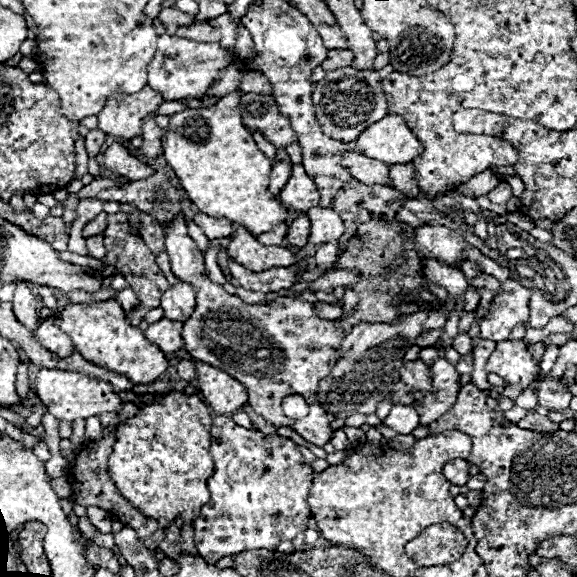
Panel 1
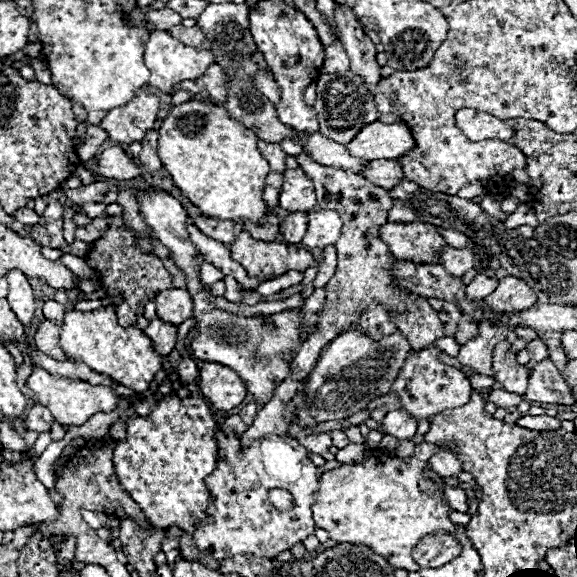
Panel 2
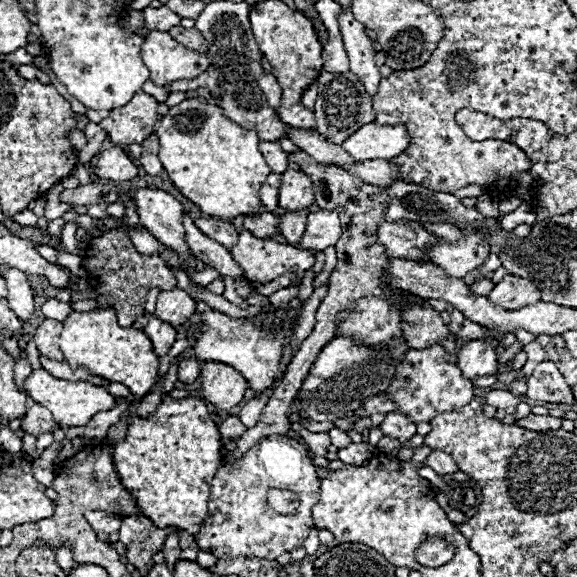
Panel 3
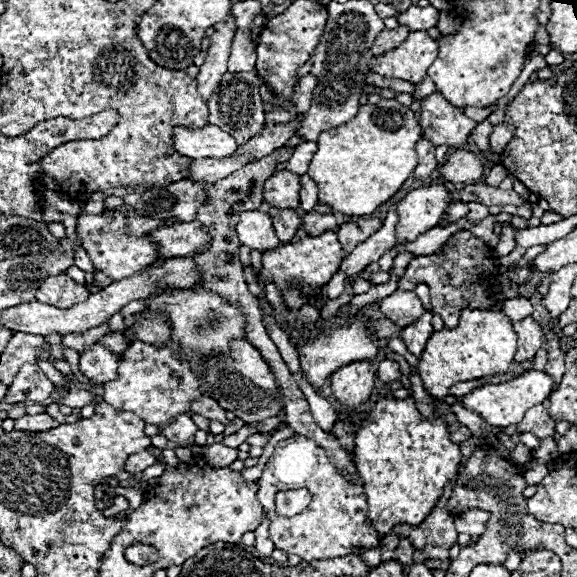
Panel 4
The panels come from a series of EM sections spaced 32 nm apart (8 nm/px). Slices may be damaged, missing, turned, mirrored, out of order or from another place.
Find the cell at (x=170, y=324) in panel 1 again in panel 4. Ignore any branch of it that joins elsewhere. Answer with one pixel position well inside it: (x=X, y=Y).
(x=415, y=334)

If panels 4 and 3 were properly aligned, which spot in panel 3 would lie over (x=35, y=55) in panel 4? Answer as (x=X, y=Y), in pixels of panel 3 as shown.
(x=541, y=55)

